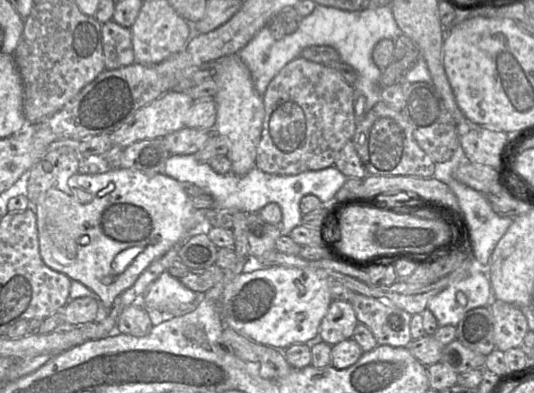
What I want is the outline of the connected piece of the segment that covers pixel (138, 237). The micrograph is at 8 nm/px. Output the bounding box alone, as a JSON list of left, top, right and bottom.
[31,167,207,321]

